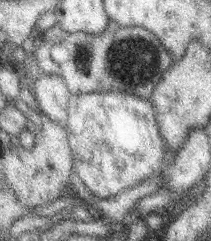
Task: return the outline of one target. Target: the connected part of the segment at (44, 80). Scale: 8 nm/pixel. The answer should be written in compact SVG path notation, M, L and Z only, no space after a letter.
M43 75L30 82L30 89L41 116L65 125L69 93L64 81L56 75Z

